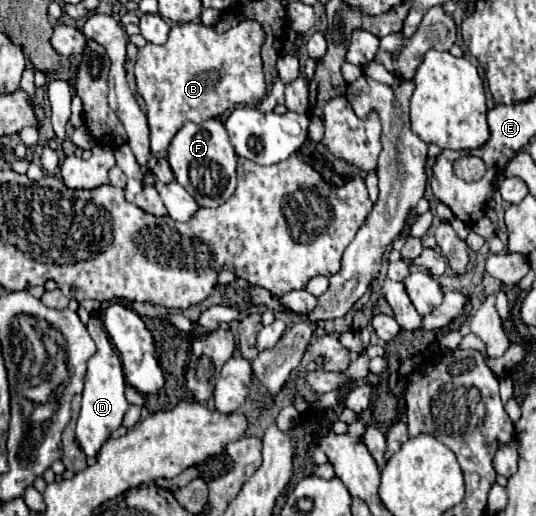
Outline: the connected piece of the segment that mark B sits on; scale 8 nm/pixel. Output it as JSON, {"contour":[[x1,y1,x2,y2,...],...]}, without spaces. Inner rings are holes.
{"contour":[[242,20,238,26,218,34,212,26,204,26,200,22,186,22,176,24,170,28,166,44,146,44,138,50,138,60,134,66,136,74,136,88,138,94,144,98,148,108,148,124,150,124,150,148,152,154,160,154,168,148,174,134,180,130,180,126,186,120,192,120,196,124,202,124,208,118,218,118,226,110,230,110,236,104,254,106,262,100,266,94,266,82,264,82,264,70,262,70,262,58,260,50,266,40,266,32,262,30,260,22,254,20]]}

